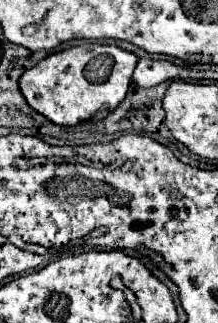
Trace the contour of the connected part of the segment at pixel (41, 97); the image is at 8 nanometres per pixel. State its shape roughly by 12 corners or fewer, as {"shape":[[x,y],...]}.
{"shape":[[83,43],[27,69],[27,103],[57,125],[121,105],[139,57]]}

